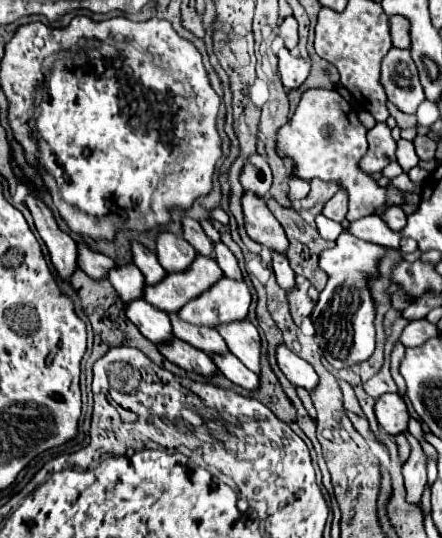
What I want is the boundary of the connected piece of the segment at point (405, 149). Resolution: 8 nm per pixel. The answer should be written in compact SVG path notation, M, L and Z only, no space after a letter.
M399 139L397 141L397 161L399 161L399 165L403 167L405 173L419 163L419 157L415 153L413 141L407 141L407 139Z

